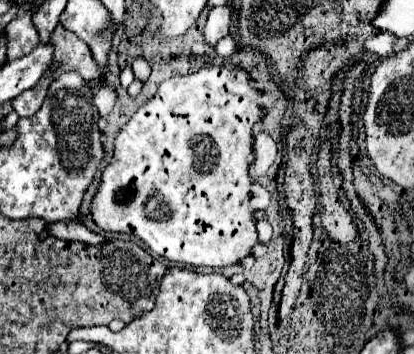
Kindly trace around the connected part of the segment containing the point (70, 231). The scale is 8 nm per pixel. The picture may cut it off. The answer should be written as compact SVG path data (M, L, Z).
M63 221L49 223L47 231L49 231L49 235L65 239L65 241L83 241L83 243L93 243L93 245L105 243L105 239L101 235L91 233L81 223L63 223Z

